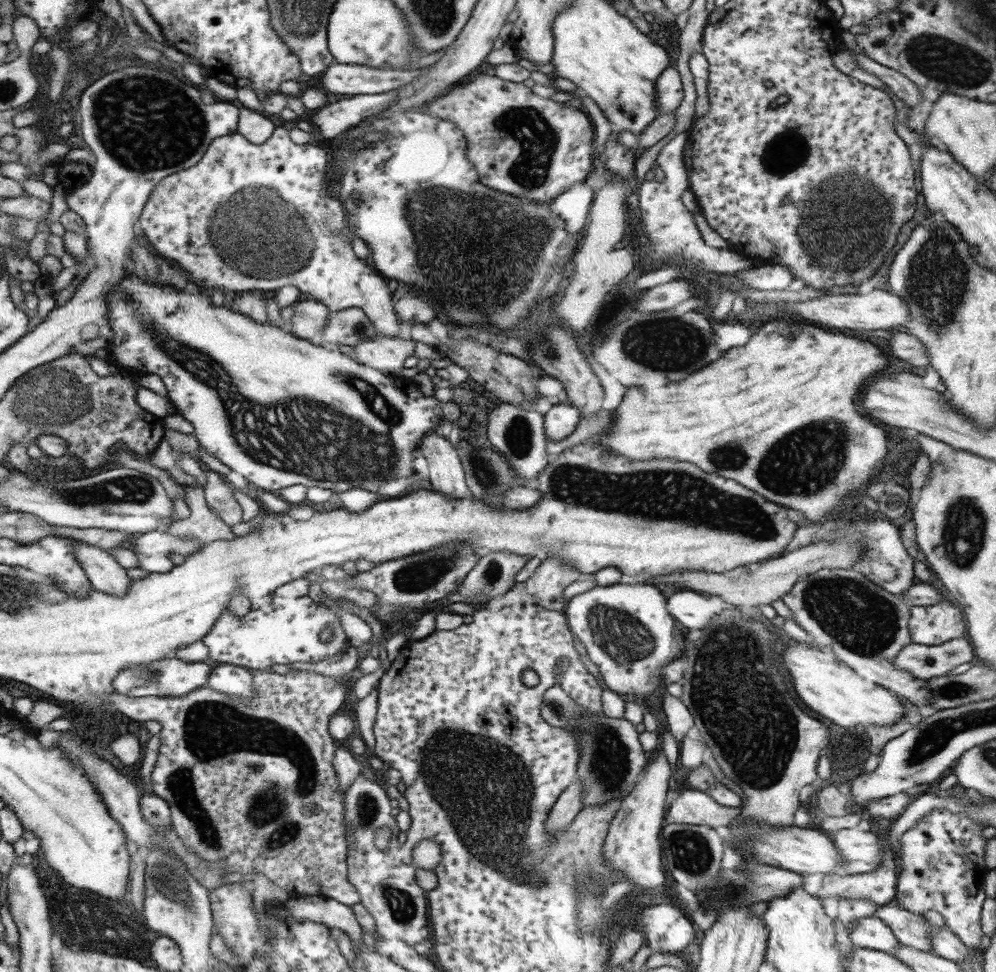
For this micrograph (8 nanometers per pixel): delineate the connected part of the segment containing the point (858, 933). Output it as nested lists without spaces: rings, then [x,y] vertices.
[[[874,915],[856,920],[849,930],[849,940],[855,948],[868,948],[892,954],[899,942],[891,933],[891,929]]]

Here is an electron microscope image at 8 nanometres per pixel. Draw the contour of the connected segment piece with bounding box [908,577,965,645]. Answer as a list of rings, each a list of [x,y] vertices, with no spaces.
[[[937,577],[931,579],[928,584],[942,597],[932,605],[910,607],[908,629],[912,642],[937,645],[964,636],[965,624],[961,619],[961,609],[950,601]]]

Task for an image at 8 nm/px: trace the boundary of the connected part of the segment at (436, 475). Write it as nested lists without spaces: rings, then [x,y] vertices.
[[[425,433],[418,449],[427,461],[428,480],[433,491],[454,499],[469,495],[458,452],[447,439],[436,433]]]

